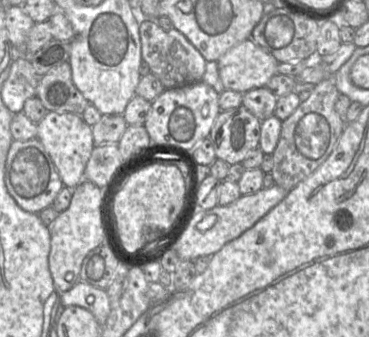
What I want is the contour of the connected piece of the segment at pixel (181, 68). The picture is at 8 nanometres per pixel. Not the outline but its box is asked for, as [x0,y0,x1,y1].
[139,18,207,89]

